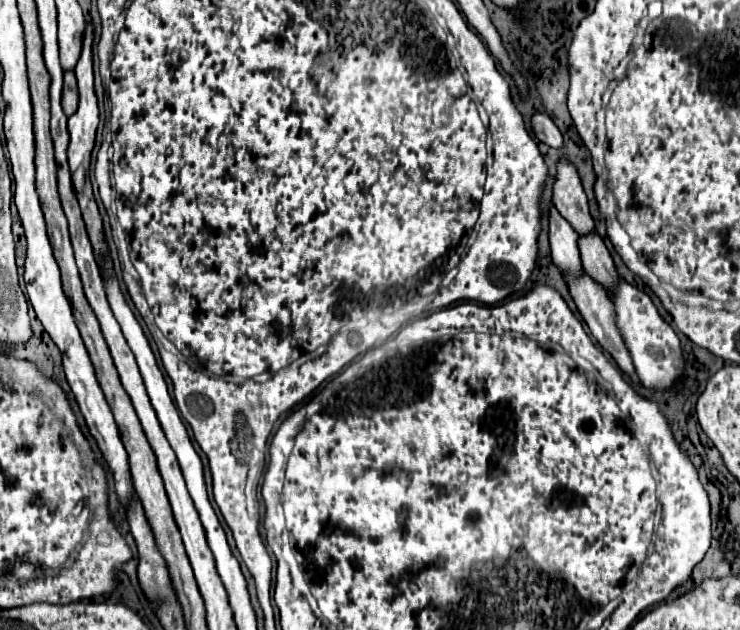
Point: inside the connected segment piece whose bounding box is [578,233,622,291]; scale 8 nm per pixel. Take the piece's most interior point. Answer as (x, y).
(596, 259)

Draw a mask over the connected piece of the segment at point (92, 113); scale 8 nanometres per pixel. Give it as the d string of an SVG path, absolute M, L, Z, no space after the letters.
M92 25L86 27L82 55L74 69L80 89L80 105L78 111L68 119L68 163L70 171L78 167L90 167L90 153L94 149L94 137L98 127L98 103L94 95L94 75L92 75Z

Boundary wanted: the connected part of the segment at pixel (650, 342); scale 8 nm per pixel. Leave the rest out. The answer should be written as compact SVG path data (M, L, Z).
M626 281L618 283L612 303L614 303L616 315L618 315L616 317L618 329L632 355L632 361L634 361L634 367L636 367L636 373L638 373L642 385L648 389L654 389L654 391L674 389L674 385L676 385L674 359L682 355L680 339L674 333L674 329L660 317L652 299L644 291L640 291L638 287L632 287Z

